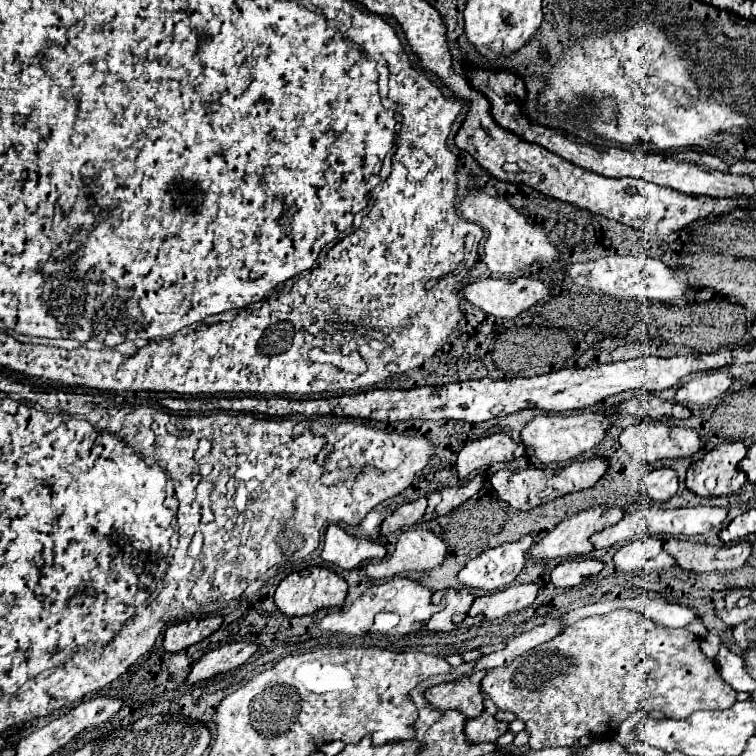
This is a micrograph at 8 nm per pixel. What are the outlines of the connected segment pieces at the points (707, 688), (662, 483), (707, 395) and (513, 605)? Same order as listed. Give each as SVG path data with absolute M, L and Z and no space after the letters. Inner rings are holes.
M614 610L614 612L608 612L608 614L602 614L602 616L590 616L590 618L584 618L584 620L578 620L574 624L570 624L560 636L552 638L548 644L540 644L528 652L524 652L522 656L514 658L508 666L502 666L502 668L494 668L494 670L488 670L486 676L482 678L480 682L482 690L492 698L492 702L498 706L498 710L508 710L508 712L514 712L520 720L524 720L526 728L530 730L530 742L528 746L530 748L546 748L546 746L572 746L580 736L600 736L600 738L612 738L616 728L636 710L662 710L668 718L686 718L690 714L694 714L696 710L726 710L730 708L734 702L736 702L736 690L726 684L722 680L722 676L718 674L718 668L712 660L708 660L702 652L700 652L700 638L694 636L692 632L688 632L686 628L662 628L662 626L656 626L652 620L648 620L646 616L642 616L640 612L634 612L634 610Z
M656 468L644 476L644 488L654 500L666 502L678 490L678 476L672 468Z
M724 370L696 372L676 390L676 402L680 404L706 404L724 394L732 384L732 378Z
M524 582L518 586L514 584L514 586L508 586L498 592L478 596L470 608L470 614L472 616L484 614L490 620L500 618L504 614L518 612L518 610L524 610L526 606L530 606L536 598L536 592L538 592L538 584L534 584L534 582Z

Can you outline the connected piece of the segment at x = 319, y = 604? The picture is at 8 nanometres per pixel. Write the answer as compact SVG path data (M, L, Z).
M314 566L314 568L306 568L302 572L288 574L278 584L278 588L274 592L274 602L288 616L304 616L304 614L312 614L322 608L340 608L346 600L346 590L348 590L348 584L336 572Z

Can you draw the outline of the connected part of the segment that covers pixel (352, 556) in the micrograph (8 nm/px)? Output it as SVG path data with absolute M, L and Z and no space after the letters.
M338 524L326 528L322 560L332 562L344 570L356 568L362 560L382 559L386 548L382 544L372 542L368 538L356 538L346 534Z

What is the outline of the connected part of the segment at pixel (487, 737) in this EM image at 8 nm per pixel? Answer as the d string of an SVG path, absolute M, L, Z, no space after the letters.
M486 710L478 716L466 722L466 736L470 742L496 742L498 736L502 736L508 730L506 722L498 722L492 714Z

